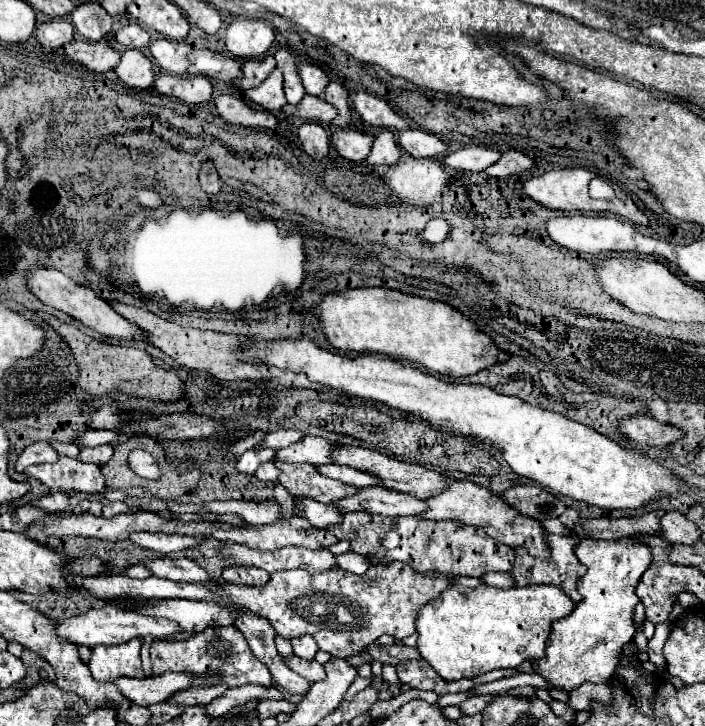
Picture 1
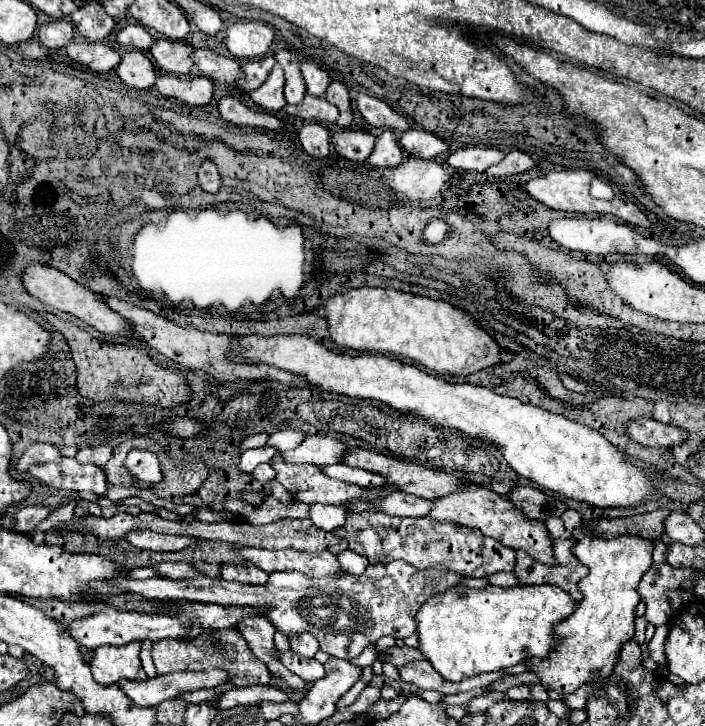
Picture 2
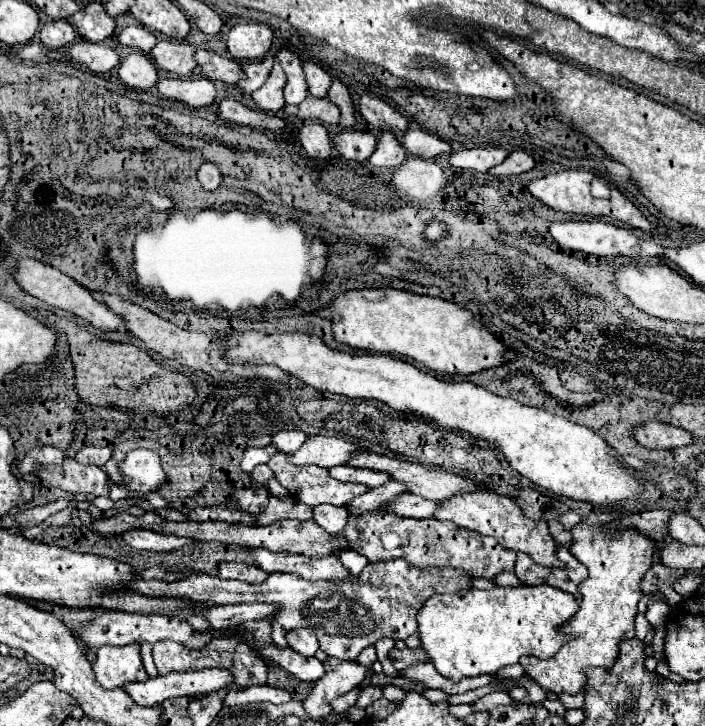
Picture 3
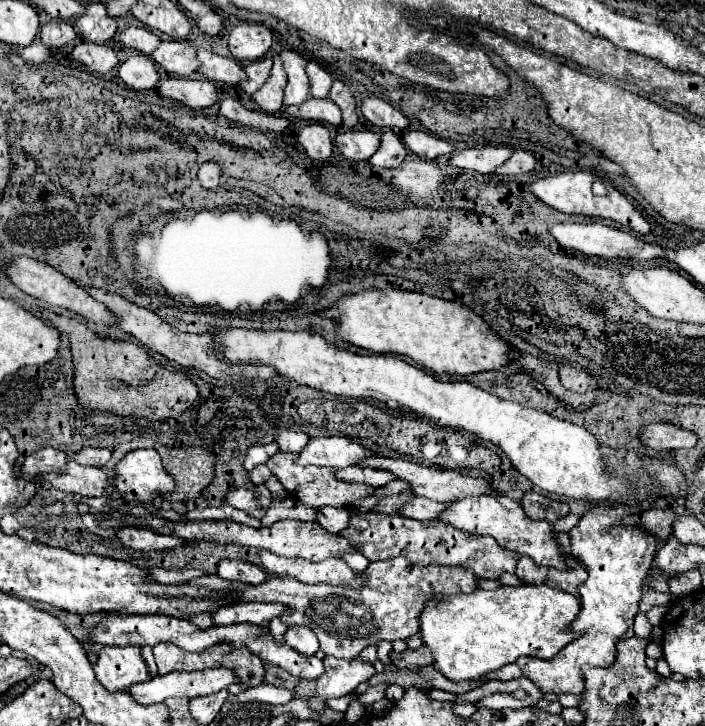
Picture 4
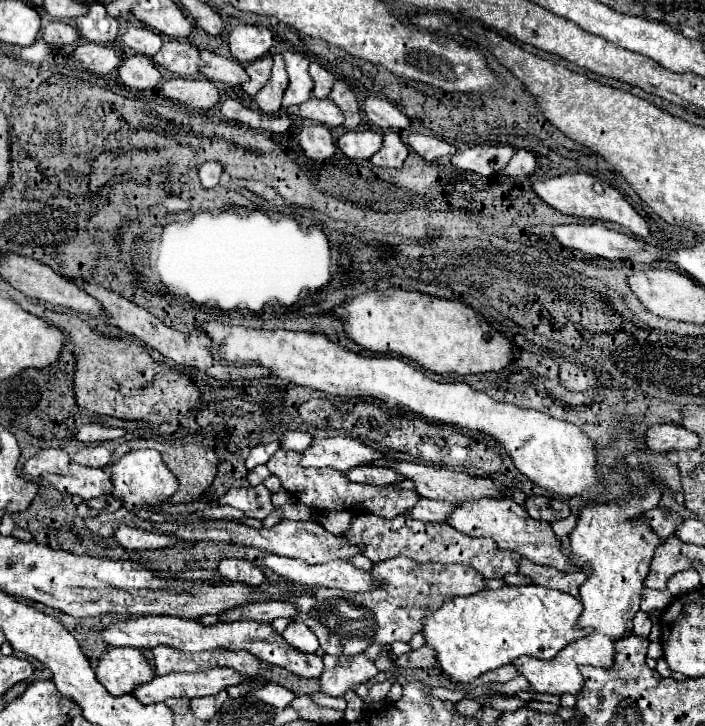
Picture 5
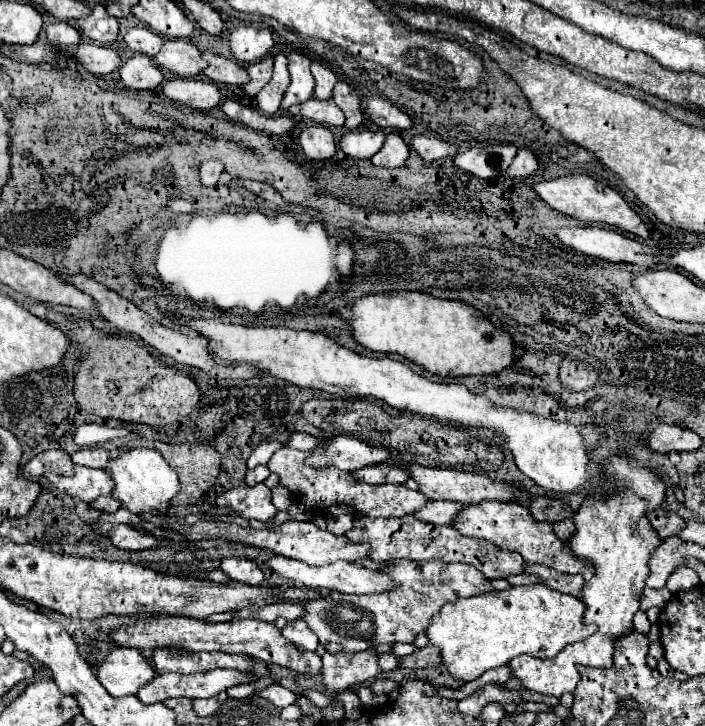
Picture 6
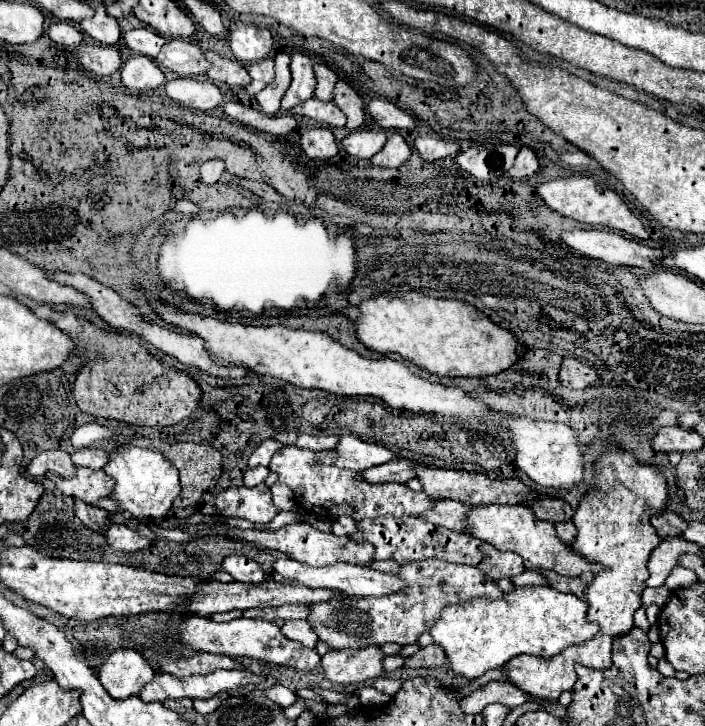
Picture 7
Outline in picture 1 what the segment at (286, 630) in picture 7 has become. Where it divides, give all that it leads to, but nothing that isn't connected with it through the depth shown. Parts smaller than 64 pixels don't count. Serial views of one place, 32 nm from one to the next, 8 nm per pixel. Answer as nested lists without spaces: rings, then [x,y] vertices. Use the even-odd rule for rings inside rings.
[[[300,636],[300,638],[292,640],[292,648],[294,648],[294,654],[304,660],[314,660],[314,654],[318,650],[312,636]]]

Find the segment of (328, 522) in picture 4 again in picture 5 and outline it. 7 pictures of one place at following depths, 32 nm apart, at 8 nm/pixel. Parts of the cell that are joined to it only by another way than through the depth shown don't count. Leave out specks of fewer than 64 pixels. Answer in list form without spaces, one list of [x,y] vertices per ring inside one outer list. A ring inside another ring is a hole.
[[[324,510],[320,516],[320,524],[334,534],[344,534],[350,528],[350,518],[352,514],[348,510],[336,512],[336,510]]]

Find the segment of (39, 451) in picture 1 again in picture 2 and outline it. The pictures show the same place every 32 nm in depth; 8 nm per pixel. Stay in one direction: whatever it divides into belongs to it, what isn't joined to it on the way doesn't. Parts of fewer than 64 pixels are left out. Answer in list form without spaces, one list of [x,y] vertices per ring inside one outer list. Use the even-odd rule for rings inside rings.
[[[36,442],[32,446],[28,446],[28,450],[20,456],[20,460],[16,462],[16,470],[18,472],[26,472],[28,466],[32,464],[46,464],[46,462],[56,462],[60,460],[60,452],[58,448],[54,448],[52,444],[42,444],[42,442]]]

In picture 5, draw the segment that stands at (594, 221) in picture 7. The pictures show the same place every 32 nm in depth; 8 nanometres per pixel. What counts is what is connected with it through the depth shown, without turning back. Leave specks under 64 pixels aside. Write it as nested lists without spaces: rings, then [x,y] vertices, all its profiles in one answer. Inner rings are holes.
[[[576,172],[576,174],[560,174],[548,180],[540,180],[532,186],[532,190],[554,210],[562,212],[562,214],[570,214],[570,216],[578,216],[578,218],[588,218],[588,220],[610,220],[620,224],[622,228],[628,228],[630,232],[646,238],[648,236],[648,224],[646,220],[626,202],[626,198],[614,190],[612,186],[608,186],[608,190],[604,194],[596,194],[592,190],[594,184],[594,176],[586,174],[586,172]]]

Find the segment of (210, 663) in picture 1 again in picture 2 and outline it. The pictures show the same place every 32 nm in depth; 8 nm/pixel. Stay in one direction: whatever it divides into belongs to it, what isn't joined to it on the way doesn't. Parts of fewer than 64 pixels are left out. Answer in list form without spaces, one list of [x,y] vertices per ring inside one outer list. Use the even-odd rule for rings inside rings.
[[[236,628],[224,630],[204,630],[200,636],[192,640],[158,640],[152,646],[152,660],[156,666],[156,674],[166,672],[204,672],[210,668],[220,668],[228,672],[230,686],[250,686],[250,684],[270,684],[270,672],[264,662],[252,656],[244,636]]]

